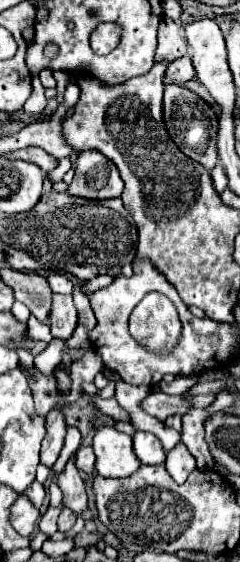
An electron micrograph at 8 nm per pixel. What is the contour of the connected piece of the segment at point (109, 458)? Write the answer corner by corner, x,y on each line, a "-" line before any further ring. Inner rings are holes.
114,427
98,429
92,447
96,453
96,471
102,477
130,477
142,465
132,449
132,437

